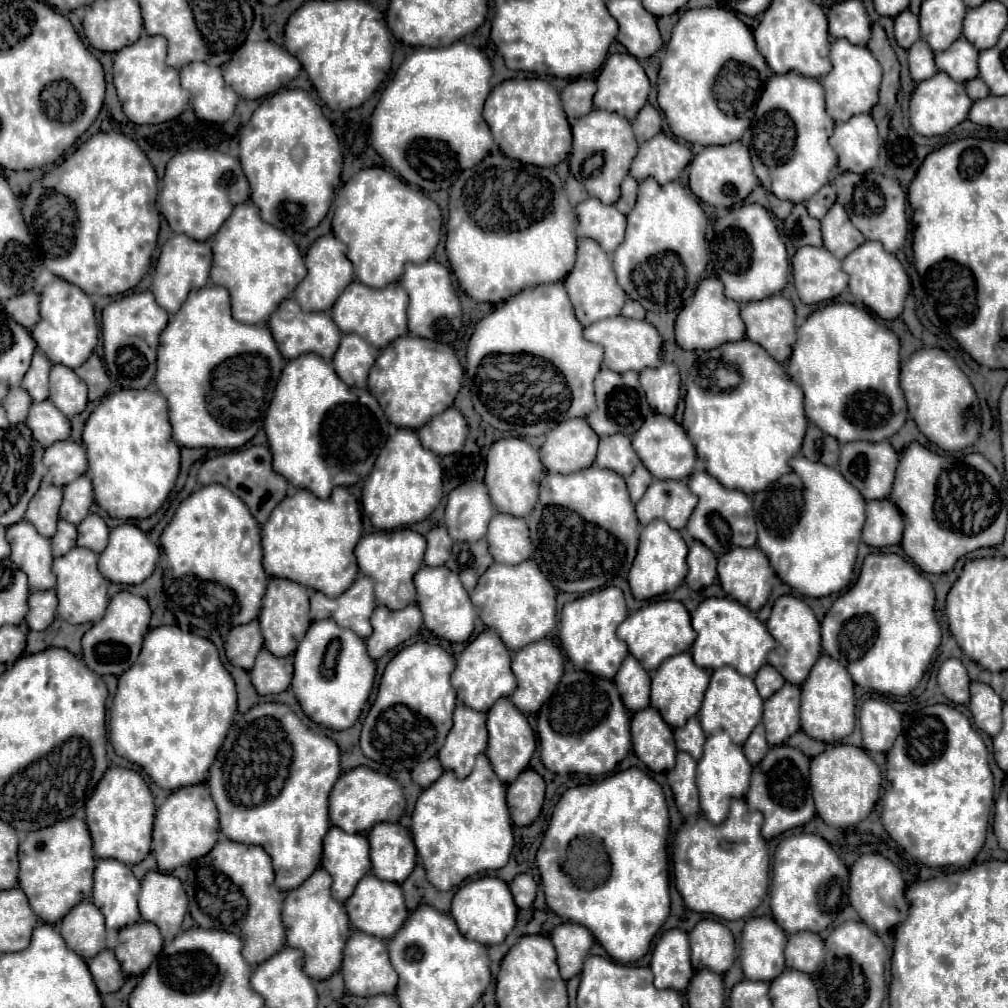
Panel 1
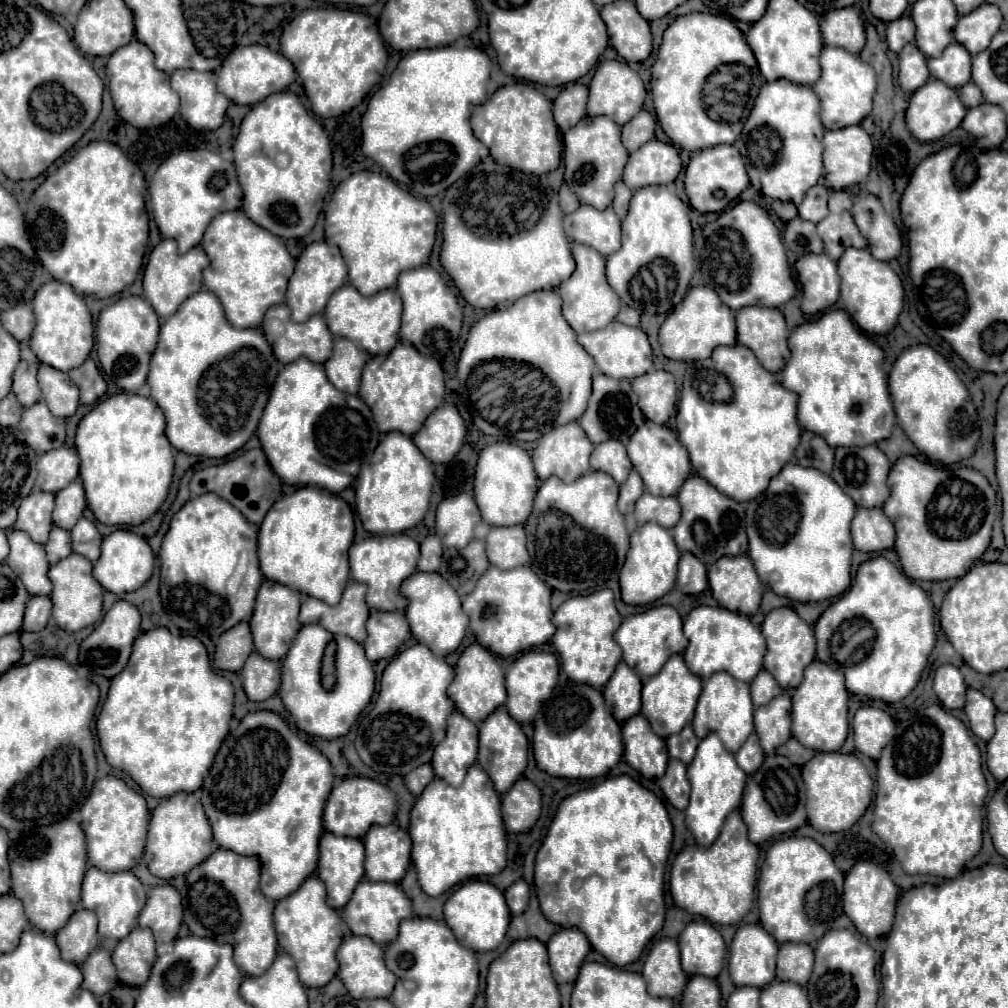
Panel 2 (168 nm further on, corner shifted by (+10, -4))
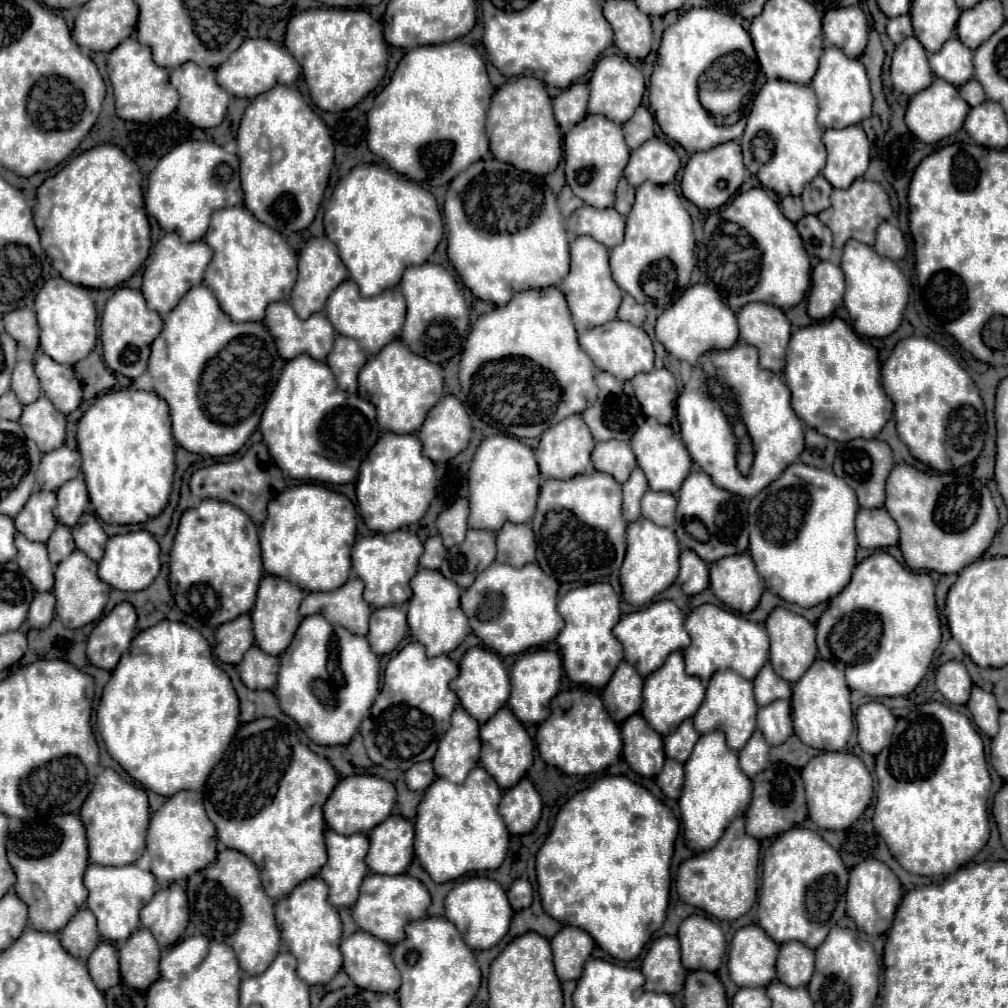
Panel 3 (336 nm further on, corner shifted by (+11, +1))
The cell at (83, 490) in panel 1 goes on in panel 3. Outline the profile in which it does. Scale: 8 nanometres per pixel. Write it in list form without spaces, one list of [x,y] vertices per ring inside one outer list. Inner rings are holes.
[[[83,476],[69,480],[67,484],[63,484],[63,488],[57,490],[57,508],[55,508],[57,522],[61,522],[69,528],[75,526],[77,520],[81,518],[87,502],[89,502],[89,496],[87,496]]]

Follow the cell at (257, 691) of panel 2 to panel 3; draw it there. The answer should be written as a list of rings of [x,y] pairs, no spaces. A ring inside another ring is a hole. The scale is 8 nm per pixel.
[[[253,646],[245,654],[245,658],[237,664],[237,672],[247,688],[269,690],[275,686],[275,676],[279,672],[279,658]]]

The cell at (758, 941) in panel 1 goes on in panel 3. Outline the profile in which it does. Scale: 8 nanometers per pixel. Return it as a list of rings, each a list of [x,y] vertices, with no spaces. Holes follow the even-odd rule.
[[[743,926],[735,932],[729,948],[729,976],[743,986],[767,986],[775,980],[775,958],[779,946],[757,926]]]

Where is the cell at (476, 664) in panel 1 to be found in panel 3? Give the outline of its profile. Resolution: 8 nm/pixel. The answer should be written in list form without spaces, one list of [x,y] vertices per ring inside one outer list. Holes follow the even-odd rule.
[[[471,648],[459,662],[459,676],[451,682],[451,690],[457,692],[461,706],[477,720],[477,722],[487,722],[499,708],[507,704],[507,692],[511,690],[509,686],[509,674],[503,668],[503,662],[499,656],[487,648]]]

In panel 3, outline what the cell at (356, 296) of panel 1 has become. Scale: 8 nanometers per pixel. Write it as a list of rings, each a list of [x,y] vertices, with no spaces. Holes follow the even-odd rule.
[[[345,280],[327,300],[327,318],[333,328],[349,338],[361,342],[361,348],[369,354],[379,354],[385,344],[399,338],[403,328],[403,294],[399,288],[391,288],[379,296],[363,298],[359,286],[353,280]]]

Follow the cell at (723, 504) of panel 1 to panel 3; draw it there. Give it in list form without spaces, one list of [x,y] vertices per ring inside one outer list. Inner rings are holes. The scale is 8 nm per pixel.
[[[691,472],[683,482],[677,496],[677,538],[683,548],[697,552],[707,564],[747,550],[747,524],[745,524],[745,498],[735,496],[711,482],[705,472]]]

